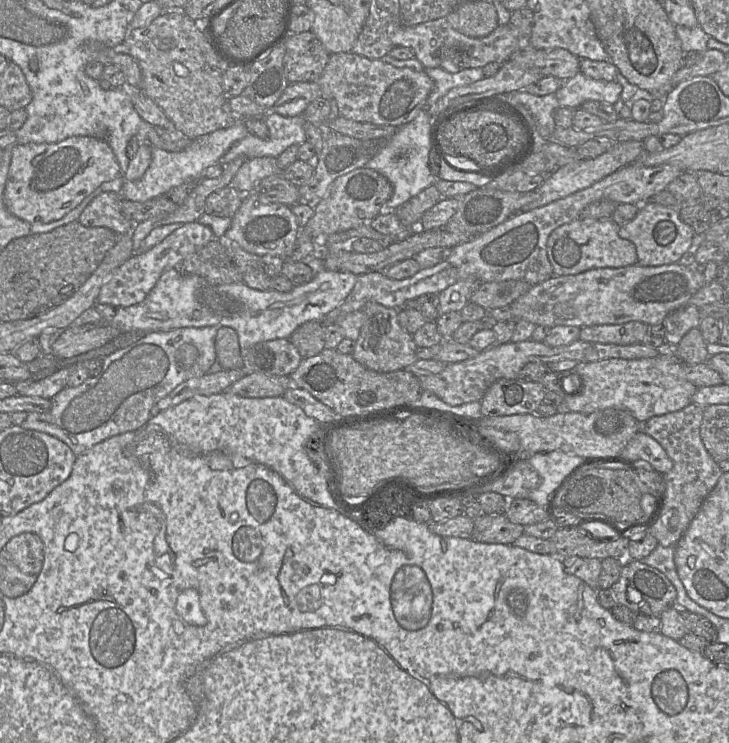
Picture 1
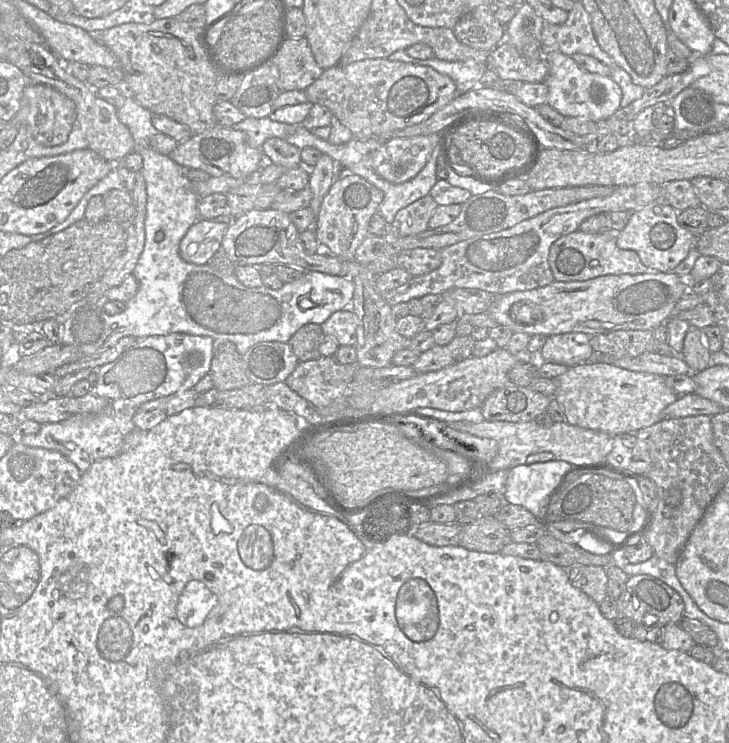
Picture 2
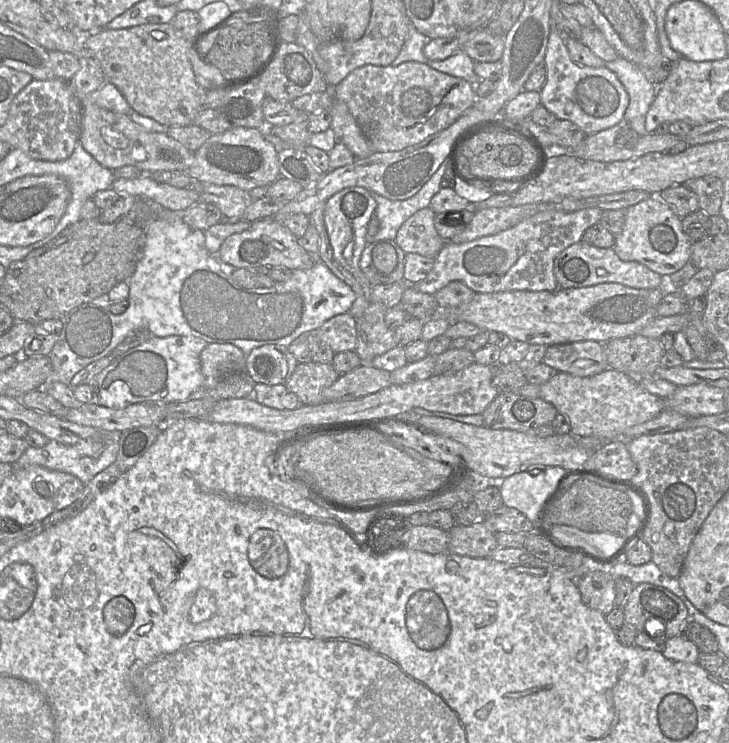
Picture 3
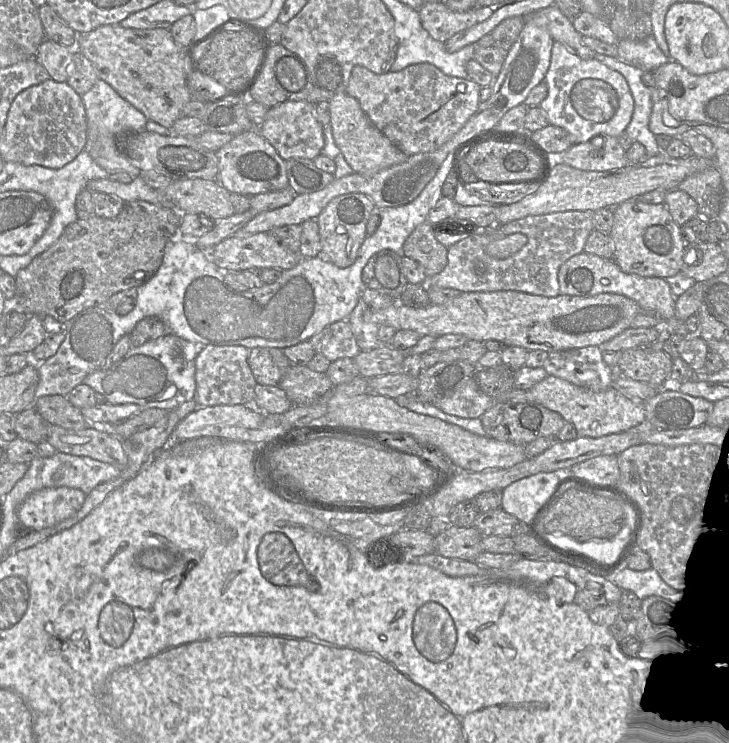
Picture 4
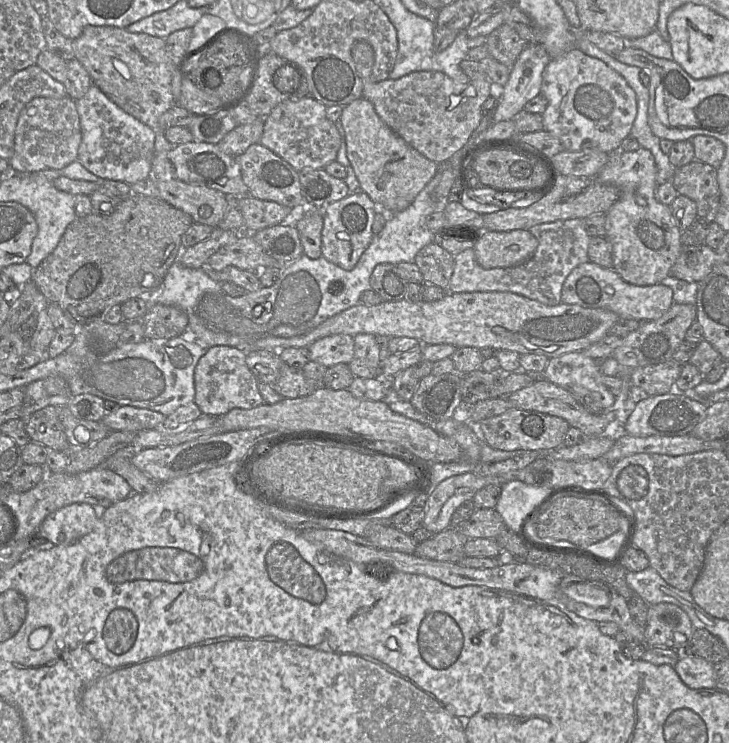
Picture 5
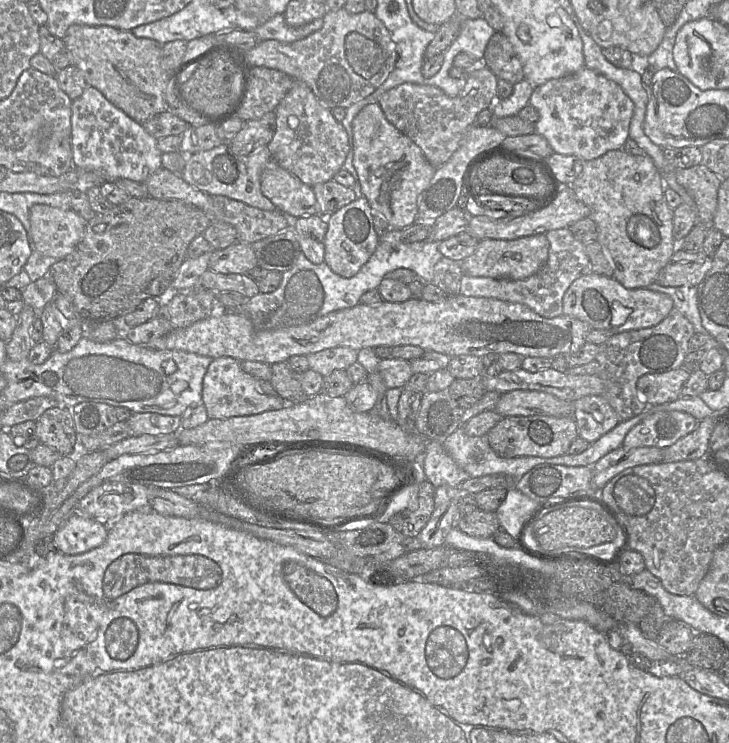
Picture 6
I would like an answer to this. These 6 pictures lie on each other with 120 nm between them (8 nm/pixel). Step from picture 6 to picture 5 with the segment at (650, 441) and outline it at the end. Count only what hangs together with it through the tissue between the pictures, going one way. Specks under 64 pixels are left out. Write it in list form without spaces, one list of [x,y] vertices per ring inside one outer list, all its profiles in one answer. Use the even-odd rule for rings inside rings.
[[[667,393],[649,396],[633,406],[625,424],[625,432],[635,437],[687,435],[704,419],[708,407],[709,405],[683,394]]]

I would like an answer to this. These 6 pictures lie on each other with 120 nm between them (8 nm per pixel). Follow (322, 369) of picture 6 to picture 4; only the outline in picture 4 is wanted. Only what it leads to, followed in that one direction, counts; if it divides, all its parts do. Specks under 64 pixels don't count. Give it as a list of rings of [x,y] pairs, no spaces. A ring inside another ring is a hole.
[[[347,320],[334,322],[309,340],[315,353],[322,354],[330,362],[339,358],[354,359],[360,352]]]

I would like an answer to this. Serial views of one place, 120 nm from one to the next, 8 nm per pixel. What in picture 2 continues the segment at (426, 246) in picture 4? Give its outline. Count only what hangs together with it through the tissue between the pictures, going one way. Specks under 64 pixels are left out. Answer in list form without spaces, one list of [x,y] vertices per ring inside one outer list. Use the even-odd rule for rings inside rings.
[[[430,194],[400,209],[392,223],[393,232],[401,236],[421,233],[427,230],[429,220],[438,204]]]

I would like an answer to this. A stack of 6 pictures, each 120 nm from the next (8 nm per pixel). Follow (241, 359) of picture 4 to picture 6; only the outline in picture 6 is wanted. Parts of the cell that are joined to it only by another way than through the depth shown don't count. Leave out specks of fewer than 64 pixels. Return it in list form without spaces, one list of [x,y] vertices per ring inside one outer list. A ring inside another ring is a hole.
[[[231,357],[212,359],[203,378],[201,399],[209,419],[250,416],[280,410],[286,405],[277,395],[261,394],[256,389],[256,379],[242,371],[240,362]]]

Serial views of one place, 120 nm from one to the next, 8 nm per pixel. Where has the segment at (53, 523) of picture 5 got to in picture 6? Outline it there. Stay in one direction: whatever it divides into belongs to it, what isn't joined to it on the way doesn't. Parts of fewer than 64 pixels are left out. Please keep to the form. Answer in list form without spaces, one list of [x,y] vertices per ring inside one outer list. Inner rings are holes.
[[[75,512],[54,533],[53,544],[57,551],[77,555],[104,544],[107,534],[107,525]]]

